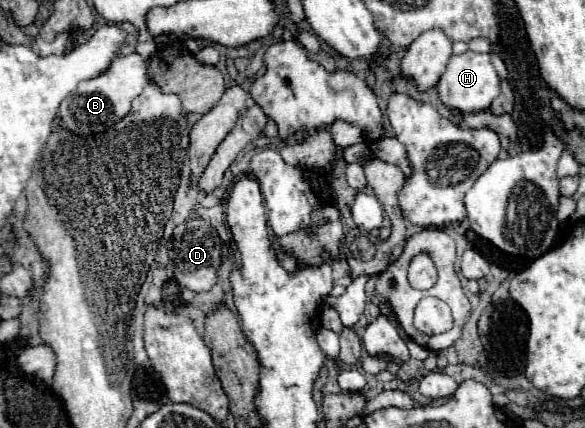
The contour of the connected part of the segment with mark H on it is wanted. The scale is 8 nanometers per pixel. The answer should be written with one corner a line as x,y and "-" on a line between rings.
467,50
461,56
451,56
447,70
439,78
437,84
439,98
441,102
459,112
481,112
491,106
491,102
501,94
501,78
497,76
493,64
491,64
491,54
477,54

